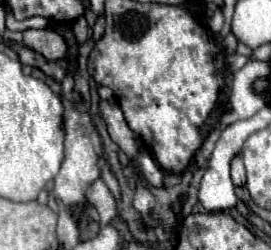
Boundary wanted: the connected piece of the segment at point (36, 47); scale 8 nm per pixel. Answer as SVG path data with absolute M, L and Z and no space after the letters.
M24 30L22 32L22 42L26 48L32 48L34 52L42 54L48 60L58 60L66 54L66 44L60 34L54 30Z

